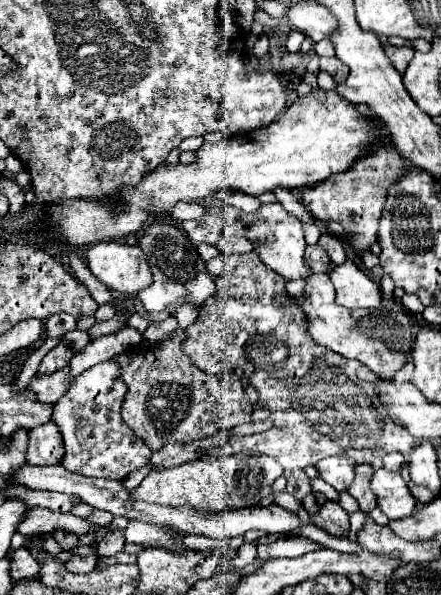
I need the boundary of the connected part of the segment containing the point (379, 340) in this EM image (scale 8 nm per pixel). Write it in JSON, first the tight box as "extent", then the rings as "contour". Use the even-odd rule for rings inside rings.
{"extent":[303,275,413,377],"contour":[[[313,275],[305,285],[303,309],[307,329],[315,343],[341,353],[347,359],[357,359],[365,363],[377,377],[393,377],[397,369],[403,367],[413,345],[413,323],[411,317],[397,311],[385,309],[345,309],[335,303],[335,291],[331,279],[323,275]]]}

